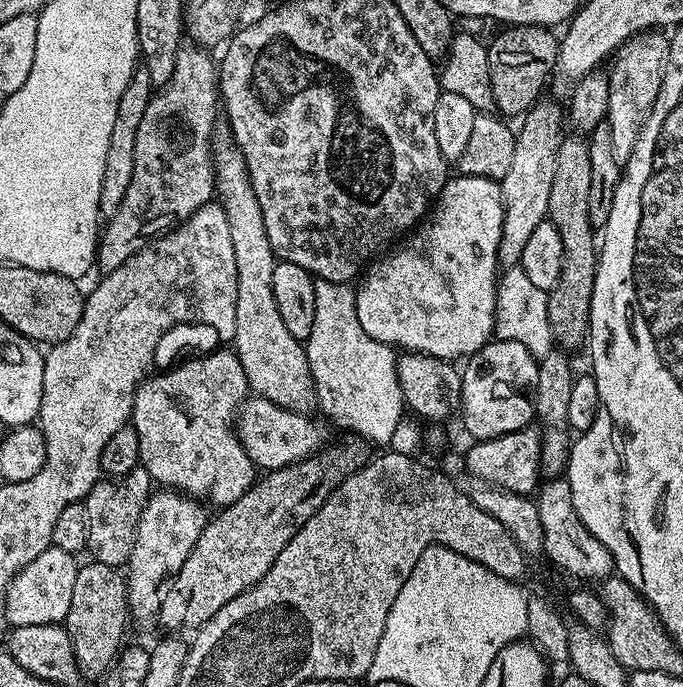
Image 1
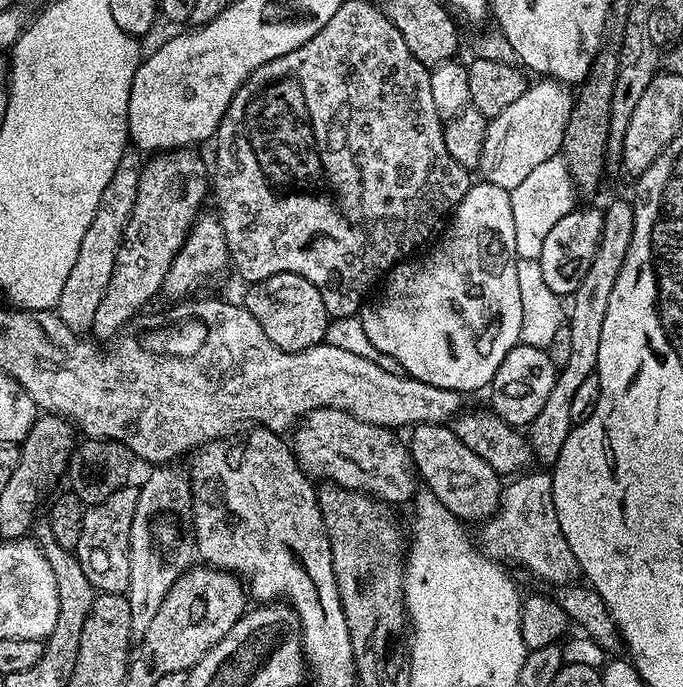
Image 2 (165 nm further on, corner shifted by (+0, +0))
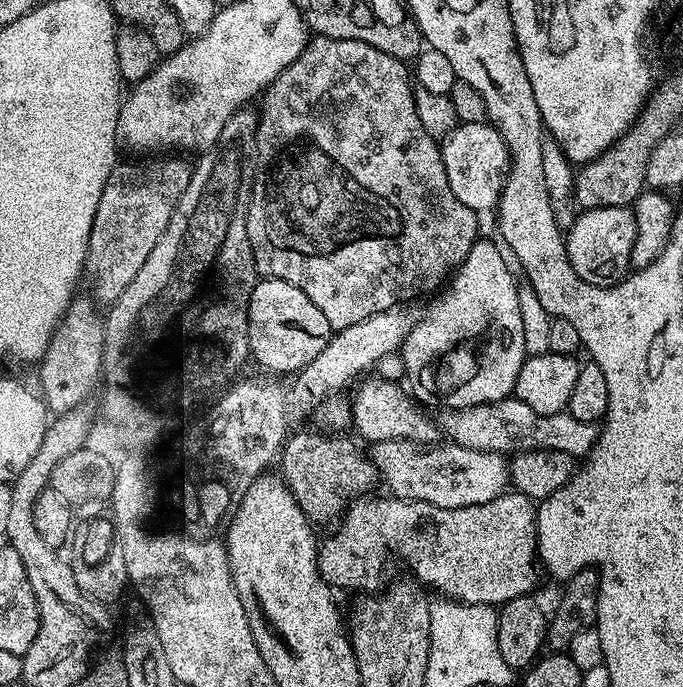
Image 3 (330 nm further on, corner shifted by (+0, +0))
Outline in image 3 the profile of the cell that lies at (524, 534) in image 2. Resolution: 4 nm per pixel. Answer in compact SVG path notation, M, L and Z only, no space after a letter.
M509 490L502 493L498 498L494 498L494 502L482 502L478 506L462 506L461 508L443 508L442 506L434 506L425 500L398 500L395 498L387 498L388 500L372 499L376 498L360 496L356 500L353 500L352 503L344 509L335 527L331 529L331 531L333 530L332 536L326 537L325 540L323 537L323 539L319 541L320 577L327 582L329 588L333 590L339 590L339 588L353 588L353 590L356 591L356 594L367 593L369 591L368 572L372 576L382 575L384 567L388 564L388 555L396 548L397 554L408 563L409 570L413 572L411 575L415 577L421 585L427 586L429 589L432 587L434 591L440 592L436 594L439 594L441 597L459 600L462 604L501 606L510 599L516 599L519 596L527 596L533 591L531 588L536 584L536 568L538 572L538 557L536 555L537 505L526 494L522 494L515 490Z

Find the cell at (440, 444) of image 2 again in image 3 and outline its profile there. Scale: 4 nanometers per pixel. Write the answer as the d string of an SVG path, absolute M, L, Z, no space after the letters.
M377 374L369 375L355 385L356 393L350 396L351 427L356 428L355 435L361 441L368 440L369 445L383 440L405 440L421 446L435 446L441 443L442 429L439 423L433 417L431 420L427 416L429 413L405 389L404 393L399 387L401 385L397 381L384 380Z

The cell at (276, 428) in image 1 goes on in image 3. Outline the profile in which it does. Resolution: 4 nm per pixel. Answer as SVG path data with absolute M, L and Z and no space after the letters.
M383 440L371 445L370 459L381 481L388 483L389 493L398 500L425 500L434 506L461 508L494 502L510 488L510 464L501 453L466 450L466 446L451 442L421 446L405 440Z

